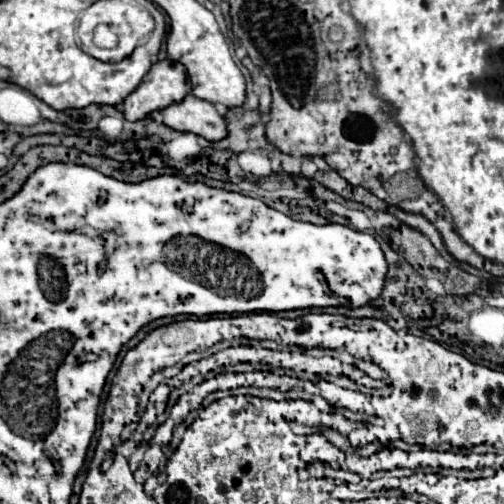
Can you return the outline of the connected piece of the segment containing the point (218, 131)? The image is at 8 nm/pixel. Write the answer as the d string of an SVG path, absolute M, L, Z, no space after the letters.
M187 95L183 101L163 107L159 113L163 123L175 131L195 133L209 141L219 141L227 133L225 119L215 105L195 95Z

